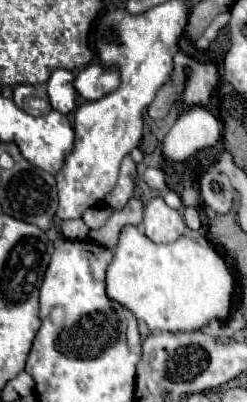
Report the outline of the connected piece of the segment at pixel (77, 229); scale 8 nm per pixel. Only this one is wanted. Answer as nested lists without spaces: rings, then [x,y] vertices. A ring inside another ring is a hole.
[[[77,218],[77,220],[65,220],[61,226],[61,232],[69,240],[83,240],[83,238],[87,238],[89,228],[81,218]]]

